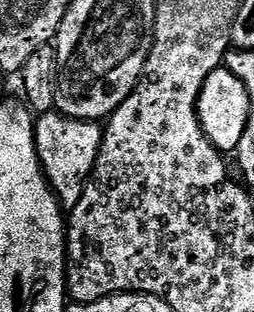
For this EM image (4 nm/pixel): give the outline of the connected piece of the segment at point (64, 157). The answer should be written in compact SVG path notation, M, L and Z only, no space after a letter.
M56 111L40 114L36 118L33 130L41 169L49 180L62 210L71 211L77 206L79 199L83 199L83 191L87 187L93 168L97 166L105 130L98 122L71 119Z

